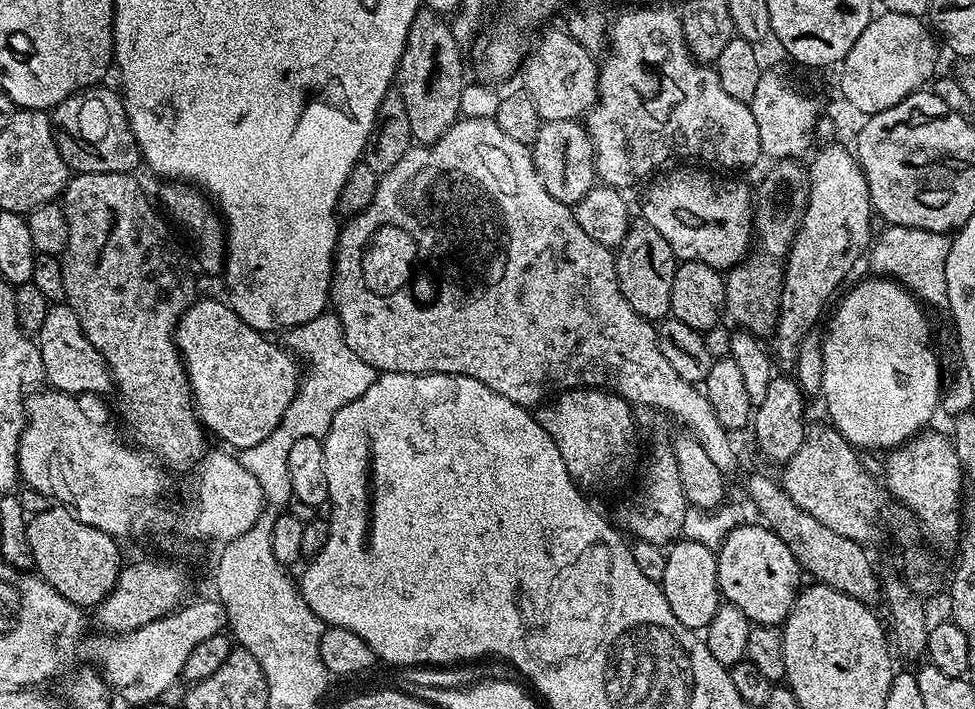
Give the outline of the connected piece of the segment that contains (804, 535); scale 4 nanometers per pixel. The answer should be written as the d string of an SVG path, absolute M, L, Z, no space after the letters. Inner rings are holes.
M754 474L749 478L746 488L753 502L753 509L756 512L758 510L762 516L761 521L786 543L797 564L807 575L809 573L814 576L812 578L817 583L828 585L867 604L872 604L876 598L878 600L881 597L882 584L879 575L863 545L835 534L834 530L795 506L793 499L773 477L771 479L764 474Z

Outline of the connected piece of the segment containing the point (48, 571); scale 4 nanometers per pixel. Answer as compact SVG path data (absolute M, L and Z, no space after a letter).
M51 506L50 508L33 515L28 522L28 537L30 550L34 554L34 568L38 575L44 579L62 598L76 604L81 610L95 609L114 590L120 580L122 559L117 537L106 534L94 526L86 526L67 507Z

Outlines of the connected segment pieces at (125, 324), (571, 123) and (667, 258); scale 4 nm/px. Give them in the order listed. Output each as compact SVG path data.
M78 172L69 179L62 193L68 227L66 250L60 256L64 295L86 338L90 338L94 350L102 354L110 370L116 394L115 407L119 419L120 416L124 419L133 436L131 439L145 452L159 457L169 469L192 470L206 455L206 429L196 414L188 371L176 346L176 323L197 299L196 280L171 230L164 225L165 217L155 203L152 205L148 201L136 178L131 172Z
M546 120L538 130L538 138L530 145L534 166L542 186L550 190L558 202L574 206L591 188L597 187L596 151L588 137L588 129L580 120Z
M640 218L637 224L636 221L629 223L626 238L615 249L614 255L618 282L626 302L630 302L630 306L634 306L642 318L653 322L665 319L672 310L670 294L674 290L674 274L678 263L670 242L666 242L666 238L662 238L654 226Z

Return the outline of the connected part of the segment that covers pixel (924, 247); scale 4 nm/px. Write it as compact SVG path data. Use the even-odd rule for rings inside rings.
M897 224L885 227L880 237L875 237L870 248L872 268L877 277L895 280L904 285L913 296L925 305L933 304L941 310L947 309L946 258L952 249L951 239L945 233L907 228Z

